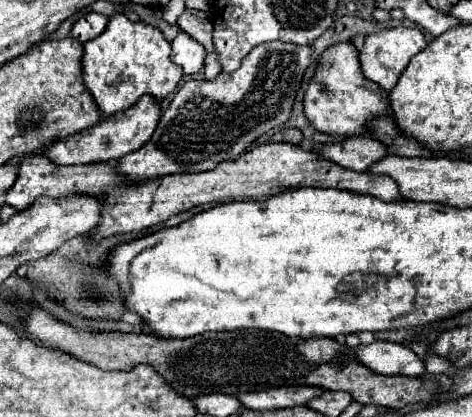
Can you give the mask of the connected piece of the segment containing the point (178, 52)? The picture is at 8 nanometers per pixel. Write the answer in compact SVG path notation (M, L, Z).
M179 33L171 45L173 45L173 53L171 53L173 63L179 65L179 67L183 67L183 71L187 75L199 73L203 69L205 49L203 49L201 43L197 43L195 39L191 39L191 35Z

